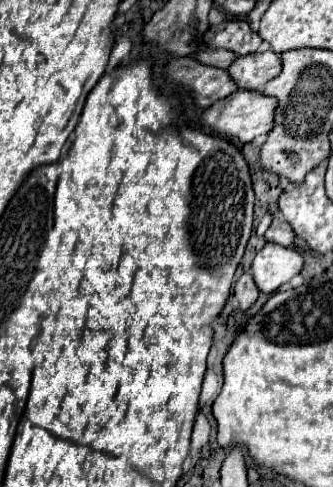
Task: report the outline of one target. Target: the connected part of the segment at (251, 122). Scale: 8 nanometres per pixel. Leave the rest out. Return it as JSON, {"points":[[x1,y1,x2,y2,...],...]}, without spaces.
{"points":[[237,89,235,93,227,95,225,99,215,101,209,109,205,109,199,115,199,123,203,127,209,127,213,135,217,137,227,137,227,139,235,139,241,145,249,143,253,137,257,135,265,135,271,129,273,123,273,111,275,111,275,99,273,97,265,97,259,91,241,91]]}

